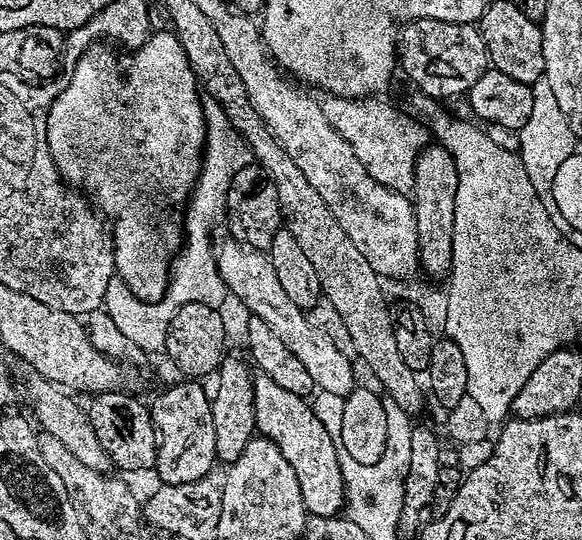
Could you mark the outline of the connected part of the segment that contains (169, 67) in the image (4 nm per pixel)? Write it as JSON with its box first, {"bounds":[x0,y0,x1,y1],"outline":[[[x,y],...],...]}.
{"bounds":[47,29,207,300],"outline":[[[172,29],[169,30],[161,30],[159,32],[157,30],[150,33],[146,41],[134,49],[131,56],[131,64],[128,66],[117,66],[117,62],[113,62],[113,58],[109,58],[109,54],[105,54],[105,50],[91,50],[86,45],[85,48],[89,51],[89,54],[85,54],[84,61],[77,63],[74,78],[68,79],[56,91],[54,104],[47,116],[47,140],[49,141],[49,151],[57,165],[57,171],[60,172],[62,178],[70,186],[84,188],[88,191],[92,201],[99,207],[100,213],[106,219],[111,220],[113,264],[116,273],[124,279],[130,288],[149,300],[160,299],[169,286],[171,267],[175,262],[173,253],[176,252],[177,245],[179,245],[178,250],[182,245],[181,230],[177,227],[177,222],[173,219],[173,214],[169,209],[172,206],[179,205],[181,201],[184,203],[192,195],[194,186],[197,185],[197,177],[201,173],[203,151],[206,149],[207,117],[205,118],[204,112],[201,111],[201,98],[197,95],[199,78],[193,69],[192,63],[189,62],[188,55],[185,54],[185,50],[181,47],[180,37]]]}

